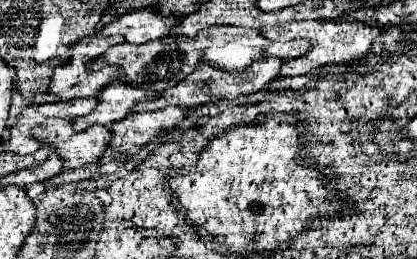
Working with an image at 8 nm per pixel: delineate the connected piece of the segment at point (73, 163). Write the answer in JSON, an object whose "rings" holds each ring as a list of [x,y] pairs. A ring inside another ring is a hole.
{"rings":[[[48,119],[38,125],[32,135],[42,147],[52,147],[64,161],[64,169],[96,163],[108,149],[110,131],[102,125],[92,125],[84,133],[76,133],[68,119]]]}

